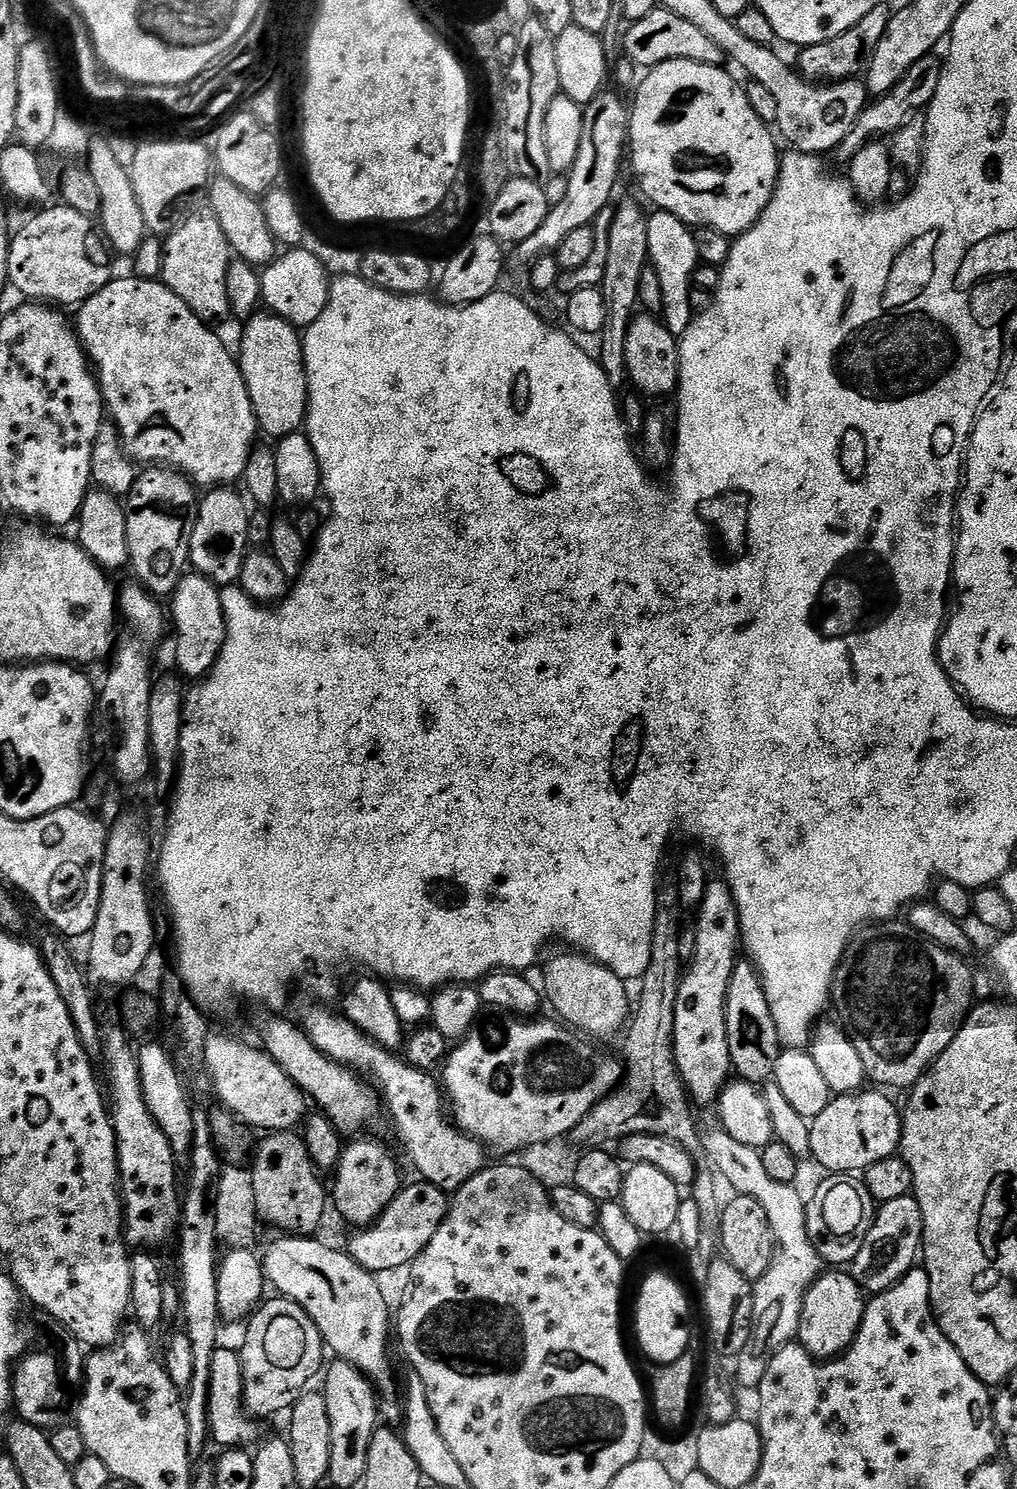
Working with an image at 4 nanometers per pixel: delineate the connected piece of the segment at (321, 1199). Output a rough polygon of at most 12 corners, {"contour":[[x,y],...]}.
{"contour":[[295,1131],[250,1164],[259,1219],[316,1234],[326,1180]]}

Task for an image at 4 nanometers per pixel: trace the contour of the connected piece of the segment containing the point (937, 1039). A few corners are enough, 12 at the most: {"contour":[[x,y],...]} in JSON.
{"contour":[[865,924],[830,1001],[865,1077],[908,1090],[974,1004],[969,961]]}

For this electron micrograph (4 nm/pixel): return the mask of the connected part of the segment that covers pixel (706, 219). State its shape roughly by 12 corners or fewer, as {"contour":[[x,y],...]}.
{"contour":[[714,64],[639,81],[627,147],[659,211],[729,238],[780,179],[777,137]]}

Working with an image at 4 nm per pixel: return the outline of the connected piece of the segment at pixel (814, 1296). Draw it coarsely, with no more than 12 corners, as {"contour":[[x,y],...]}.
{"contour":[[828,1270],[802,1302],[798,1343],[815,1360],[844,1355],[866,1293]]}

